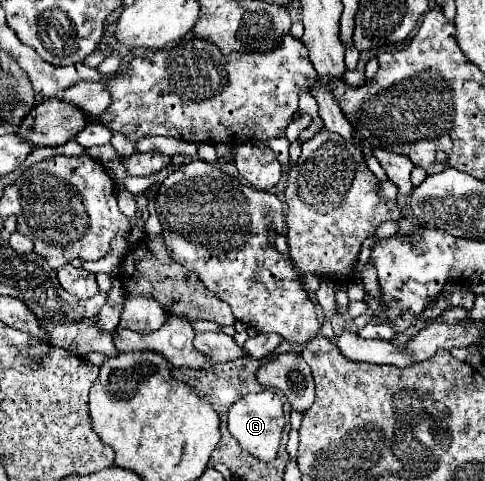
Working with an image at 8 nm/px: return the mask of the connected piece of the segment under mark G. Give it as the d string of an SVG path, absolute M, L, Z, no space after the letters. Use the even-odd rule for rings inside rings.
M265 390L263 394L247 394L229 408L229 416L227 416L229 434L243 446L243 450L247 450L251 456L255 456L261 462L271 462L277 456L283 426L285 426L283 402L271 390Z

